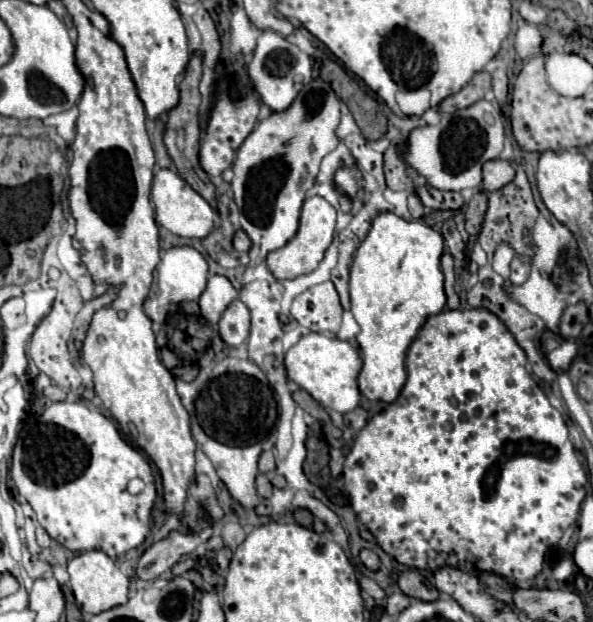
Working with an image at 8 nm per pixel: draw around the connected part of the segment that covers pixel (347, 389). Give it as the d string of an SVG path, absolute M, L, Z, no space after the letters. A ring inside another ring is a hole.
M307 333L285 353L285 371L287 377L301 389L305 389L317 403L321 403L323 409L349 413L361 401L361 393L357 387L361 355L359 349L349 341L341 341L335 337L331 339L323 333Z

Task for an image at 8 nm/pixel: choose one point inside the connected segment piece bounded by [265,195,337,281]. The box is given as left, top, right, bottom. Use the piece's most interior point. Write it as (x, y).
(304, 252)

